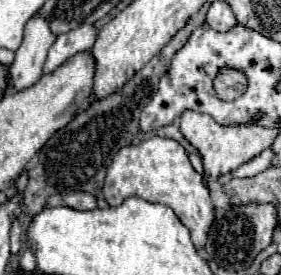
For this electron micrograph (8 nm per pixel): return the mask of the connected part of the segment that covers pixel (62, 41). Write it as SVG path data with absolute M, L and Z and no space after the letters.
M84 23L82 27L70 31L70 33L58 35L56 41L54 41L54 45L48 51L44 73L52 73L66 59L70 59L74 53L90 51L92 45L94 45L94 41L96 41L96 37L98 37L98 29L94 25L88 25L88 23Z

